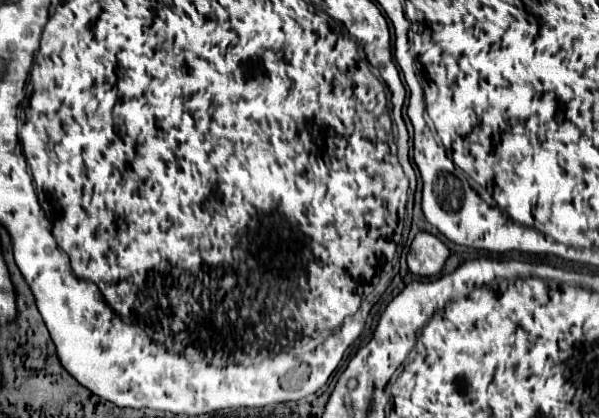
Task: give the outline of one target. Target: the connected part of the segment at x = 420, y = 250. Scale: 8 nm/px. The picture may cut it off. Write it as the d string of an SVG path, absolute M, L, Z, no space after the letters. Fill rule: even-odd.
M417 233L407 255L407 265L413 275L433 277L441 273L447 257L449 249L443 241L431 233Z

